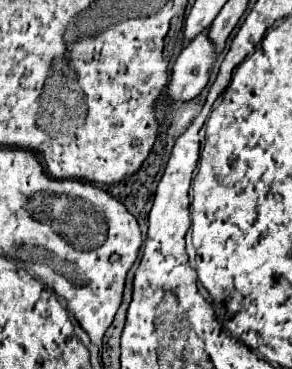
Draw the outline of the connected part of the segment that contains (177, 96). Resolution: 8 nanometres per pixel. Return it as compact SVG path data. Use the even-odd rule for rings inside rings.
M205 28L179 54L173 66L167 94L173 100L183 100L183 102L193 100L207 86L215 60L217 60L215 44L211 44L209 28Z

